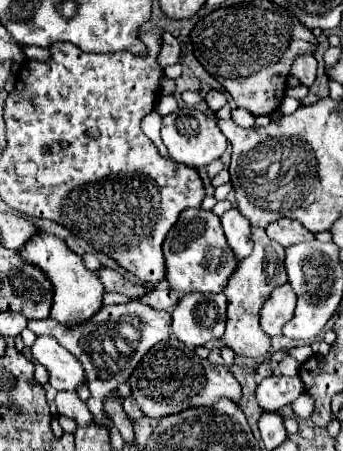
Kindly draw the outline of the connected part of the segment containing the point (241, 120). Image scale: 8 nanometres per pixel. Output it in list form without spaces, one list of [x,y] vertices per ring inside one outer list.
[[[235,108],[235,110],[231,112],[231,120],[233,120],[235,124],[243,126],[243,128],[251,128],[251,126],[255,124],[255,116],[253,116],[251,112],[243,110],[243,108]]]

